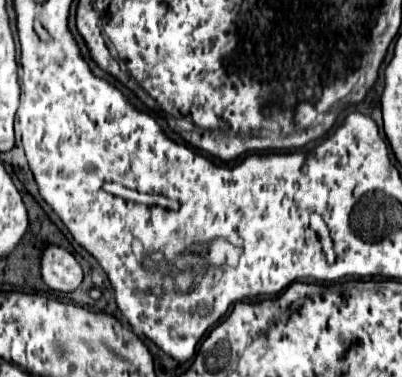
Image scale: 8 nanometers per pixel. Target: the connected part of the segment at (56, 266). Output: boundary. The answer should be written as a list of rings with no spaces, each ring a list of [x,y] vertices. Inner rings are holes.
[[[51,242],[45,244],[41,266],[43,266],[43,282],[51,290],[73,292],[83,280],[81,264],[75,260],[75,256],[69,250],[57,244]]]

